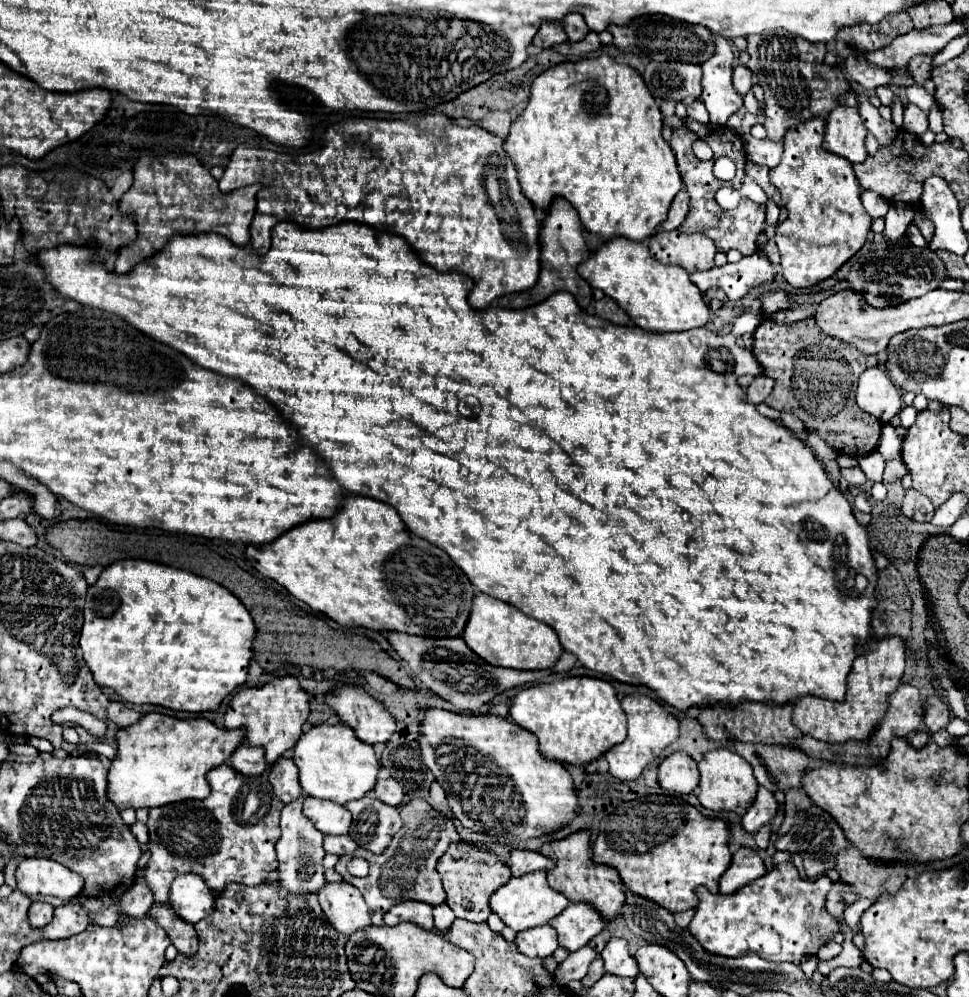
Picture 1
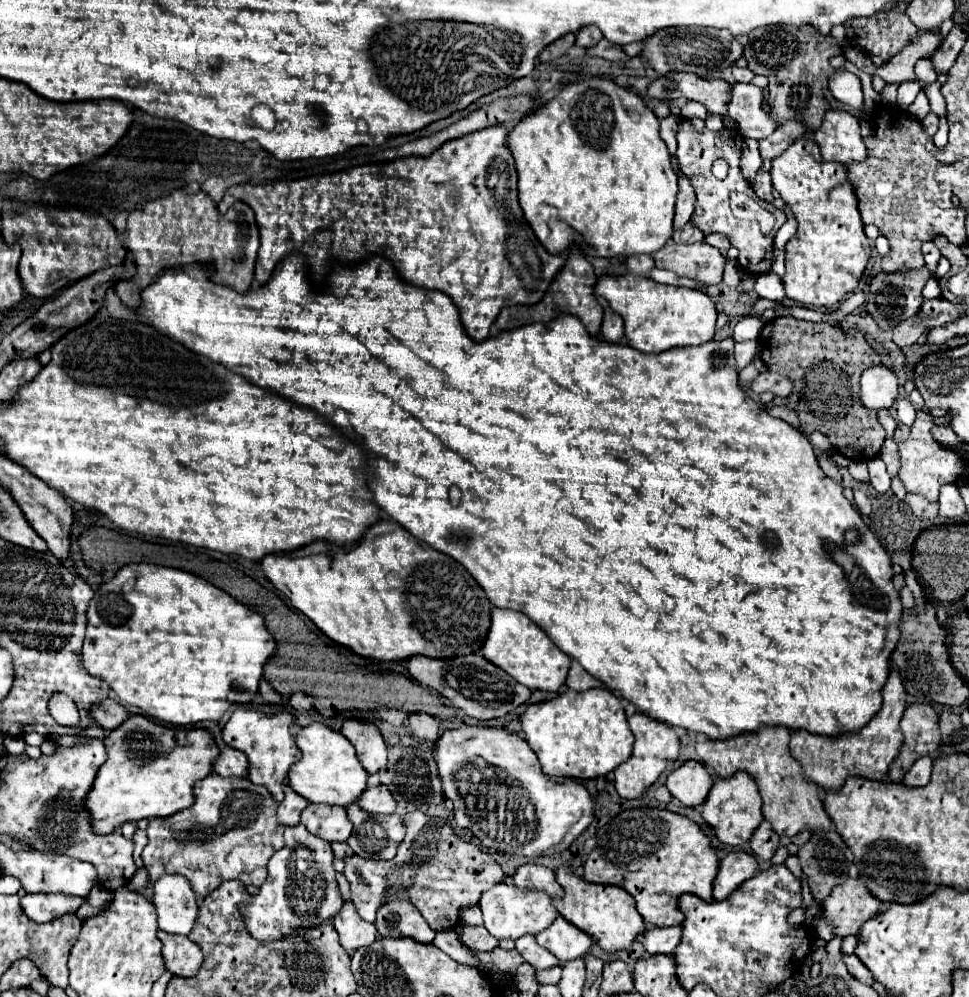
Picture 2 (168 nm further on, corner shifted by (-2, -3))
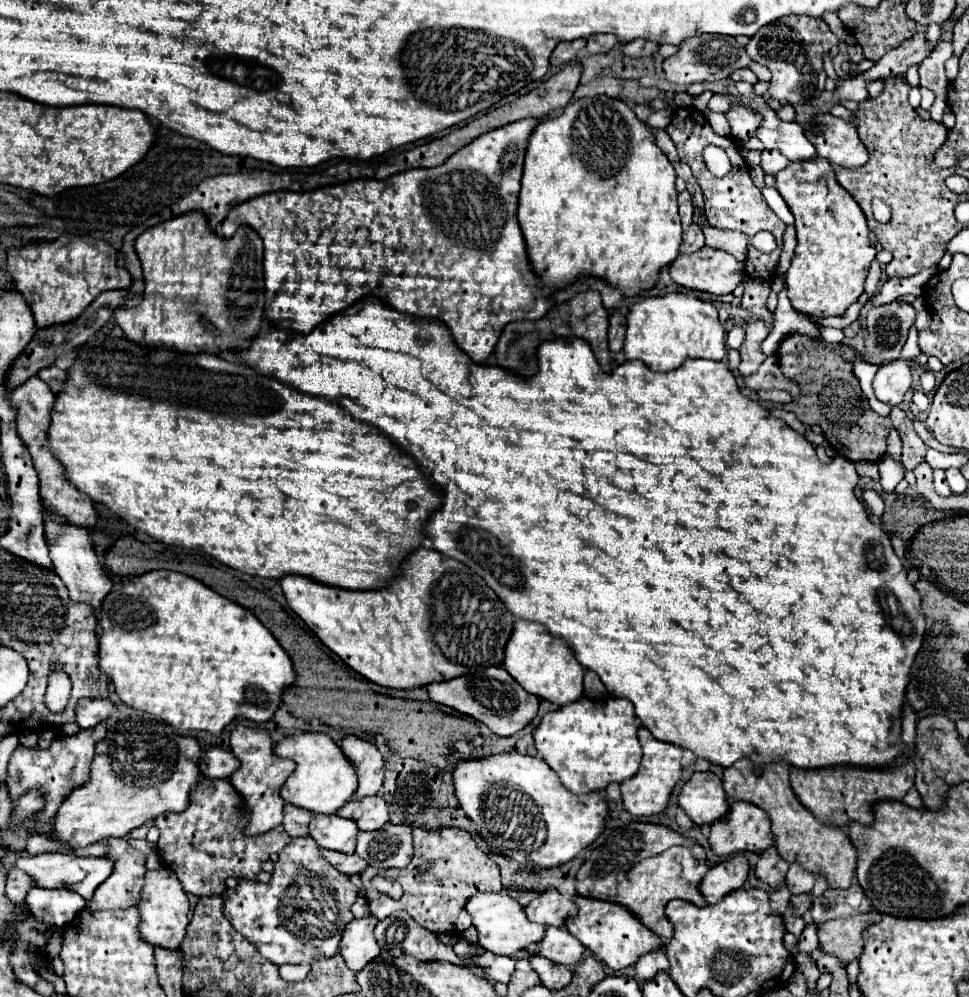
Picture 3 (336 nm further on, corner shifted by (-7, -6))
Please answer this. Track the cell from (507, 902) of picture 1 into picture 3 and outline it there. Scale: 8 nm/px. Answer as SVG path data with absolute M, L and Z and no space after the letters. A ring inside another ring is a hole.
M502 892L472 896L472 900L468 900L466 904L466 912L472 916L472 926L478 930L478 944L486 952L492 952L498 956L516 956L518 950L524 950L526 946L540 942L546 930L546 926L530 922L524 914L524 908L508 894L502 894Z

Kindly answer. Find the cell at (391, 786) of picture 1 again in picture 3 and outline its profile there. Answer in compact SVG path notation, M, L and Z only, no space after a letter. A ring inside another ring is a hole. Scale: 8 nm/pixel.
M382 796L350 800L336 814L342 818L348 818L348 820L354 820L358 824L358 828L364 832L380 830L388 822L388 806L382 800Z

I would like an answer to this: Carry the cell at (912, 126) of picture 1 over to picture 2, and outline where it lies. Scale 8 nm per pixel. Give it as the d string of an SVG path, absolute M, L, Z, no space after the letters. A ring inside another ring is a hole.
M919 91L919 95L917 95L917 99L909 105L909 115L913 115L913 117L917 117L917 119L923 119L927 113L929 113L929 101L927 101L927 95L923 93L923 91Z

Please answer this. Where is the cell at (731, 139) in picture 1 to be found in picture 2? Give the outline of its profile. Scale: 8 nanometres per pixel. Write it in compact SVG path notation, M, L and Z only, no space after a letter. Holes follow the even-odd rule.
M683 119L679 123L679 131L677 131L677 159L681 165L681 171L689 177L695 193L697 193L697 205L695 205L695 213L691 217L691 223L703 231L703 235L709 233L721 233L729 239L729 243L739 251L739 265L747 271L747 273L765 273L771 269L771 259L773 259L773 235L777 233L777 229L785 223L785 213L775 209L771 205L771 213L777 217L775 227L769 235L763 235L757 223L751 221L741 221L737 217L733 217L731 209L729 209L729 193L731 191L743 191L749 197L755 197L751 185L743 179L741 171L739 171L739 157L741 157L741 147L743 147L743 137L737 129L721 129L721 131L695 131L693 125ZM715 159L725 159L729 163L729 175L725 181L719 181L713 173L711 173L711 165Z

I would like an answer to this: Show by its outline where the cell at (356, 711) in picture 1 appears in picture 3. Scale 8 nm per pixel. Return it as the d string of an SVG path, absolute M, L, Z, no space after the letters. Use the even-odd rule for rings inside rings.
M346 736L340 748L356 768L358 788L354 798L360 800L366 796L376 796L378 790L382 788L382 778L384 778L384 760L378 748L356 736Z

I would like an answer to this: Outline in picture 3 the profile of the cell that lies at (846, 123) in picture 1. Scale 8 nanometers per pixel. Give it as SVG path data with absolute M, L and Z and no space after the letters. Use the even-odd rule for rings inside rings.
M822 112L806 120L802 128L820 158L846 168L858 168L866 164L868 150L850 122L836 118L830 112Z

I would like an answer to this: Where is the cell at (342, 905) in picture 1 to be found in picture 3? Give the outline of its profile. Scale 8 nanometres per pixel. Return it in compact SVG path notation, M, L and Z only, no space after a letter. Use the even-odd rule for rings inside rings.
M362 918L352 920L344 930L340 942L340 954L352 972L360 972L364 964L380 956L380 946L372 932L374 926L376 924L372 922L372 918Z

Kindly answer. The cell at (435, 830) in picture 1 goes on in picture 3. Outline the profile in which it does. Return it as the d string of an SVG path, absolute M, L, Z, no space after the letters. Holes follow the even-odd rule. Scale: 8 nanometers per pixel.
M414 828L412 834L414 834L414 858L406 868L402 870L366 868L366 872L362 874L362 882L366 886L366 900L370 906L370 916L384 920L392 912L408 910L408 914L422 928L434 934L460 934L462 930L472 926L470 916L464 910L464 904L468 902L468 898L478 892L500 892L502 890L498 864L492 858L488 858L488 854L484 854L476 846L472 834L462 828L440 828L440 830ZM376 874L398 880L400 886L404 888L402 898L394 900L374 890L370 880Z

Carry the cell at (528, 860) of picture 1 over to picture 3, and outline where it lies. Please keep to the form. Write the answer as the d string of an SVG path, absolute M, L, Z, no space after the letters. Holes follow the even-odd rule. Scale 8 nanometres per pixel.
M550 888L526 906L526 916L536 924L562 928L568 916L576 916L576 904Z

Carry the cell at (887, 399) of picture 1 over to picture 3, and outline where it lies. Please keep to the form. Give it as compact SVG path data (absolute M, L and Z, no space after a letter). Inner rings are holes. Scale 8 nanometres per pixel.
M904 358L880 366L874 376L876 398L890 406L900 404L910 386L912 386L912 370Z

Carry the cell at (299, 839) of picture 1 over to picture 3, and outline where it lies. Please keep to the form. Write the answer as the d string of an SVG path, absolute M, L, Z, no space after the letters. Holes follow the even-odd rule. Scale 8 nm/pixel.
M310 836L294 838L280 850L268 884L238 880L236 888L226 888L222 894L226 920L276 966L288 962L310 964L334 956L346 924L354 920L350 908L356 898L358 888L322 858L318 844Z

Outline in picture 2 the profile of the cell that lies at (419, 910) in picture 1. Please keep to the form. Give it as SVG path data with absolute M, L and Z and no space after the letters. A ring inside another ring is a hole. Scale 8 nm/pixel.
M407 901L385 903L377 911L375 927L381 937L413 937L419 943L431 943L435 937L419 909Z

